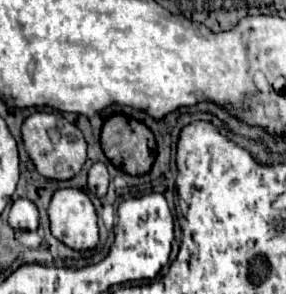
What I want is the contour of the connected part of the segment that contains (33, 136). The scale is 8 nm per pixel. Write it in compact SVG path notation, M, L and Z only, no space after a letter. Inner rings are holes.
M59 113L29 115L21 127L21 135L23 135L25 151L29 153L29 159L33 161L37 173L47 179L67 181L81 171L87 159L87 143L83 139L83 133Z

